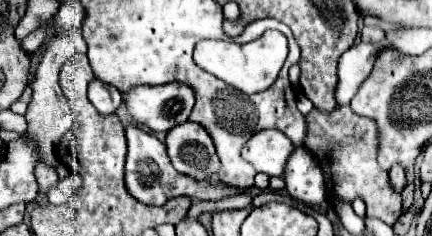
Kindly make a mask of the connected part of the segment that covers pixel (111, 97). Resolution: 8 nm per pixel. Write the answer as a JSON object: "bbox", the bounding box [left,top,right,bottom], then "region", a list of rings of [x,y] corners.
{"bbox":[88,80,122,116],"region":[[[92,80],[90,86],[88,86],[88,100],[94,104],[94,108],[108,116],[108,114],[114,114],[120,104],[122,104],[122,94],[110,86],[110,84],[104,84],[100,80]]]}

